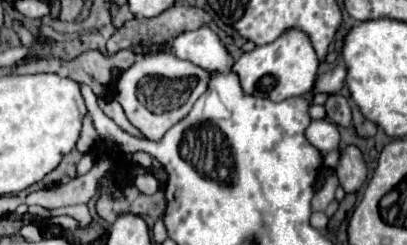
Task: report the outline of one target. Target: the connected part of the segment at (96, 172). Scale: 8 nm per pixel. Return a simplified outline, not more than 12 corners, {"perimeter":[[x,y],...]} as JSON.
{"perimeter":[[100,157],[86,175],[30,193],[26,205],[46,209],[88,203],[112,169]]}

